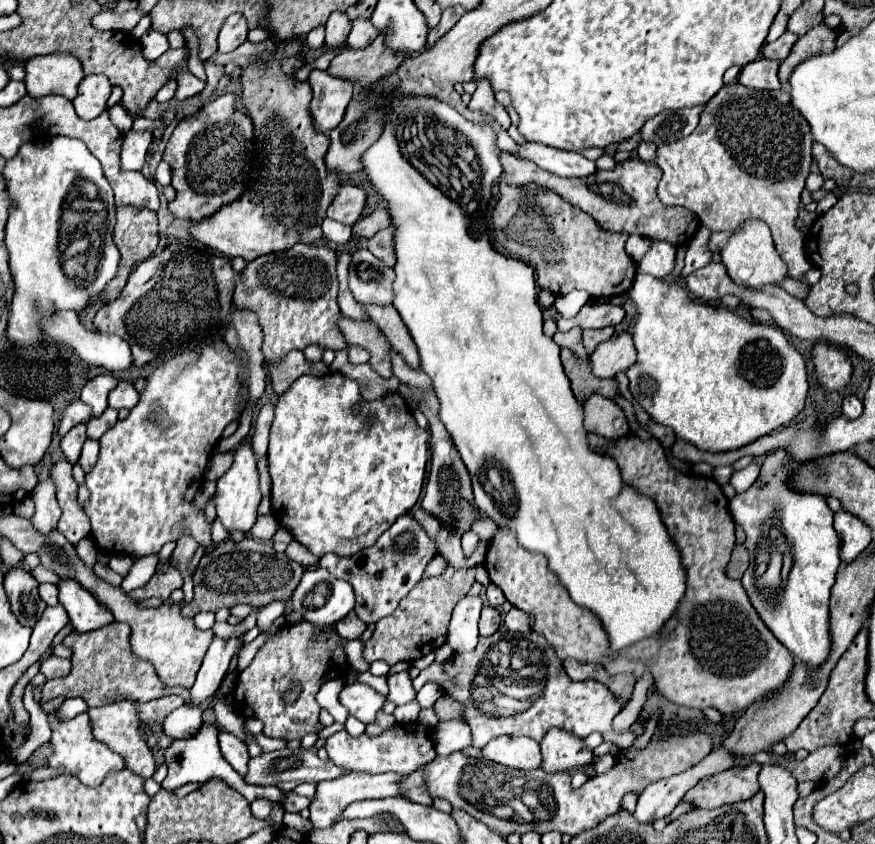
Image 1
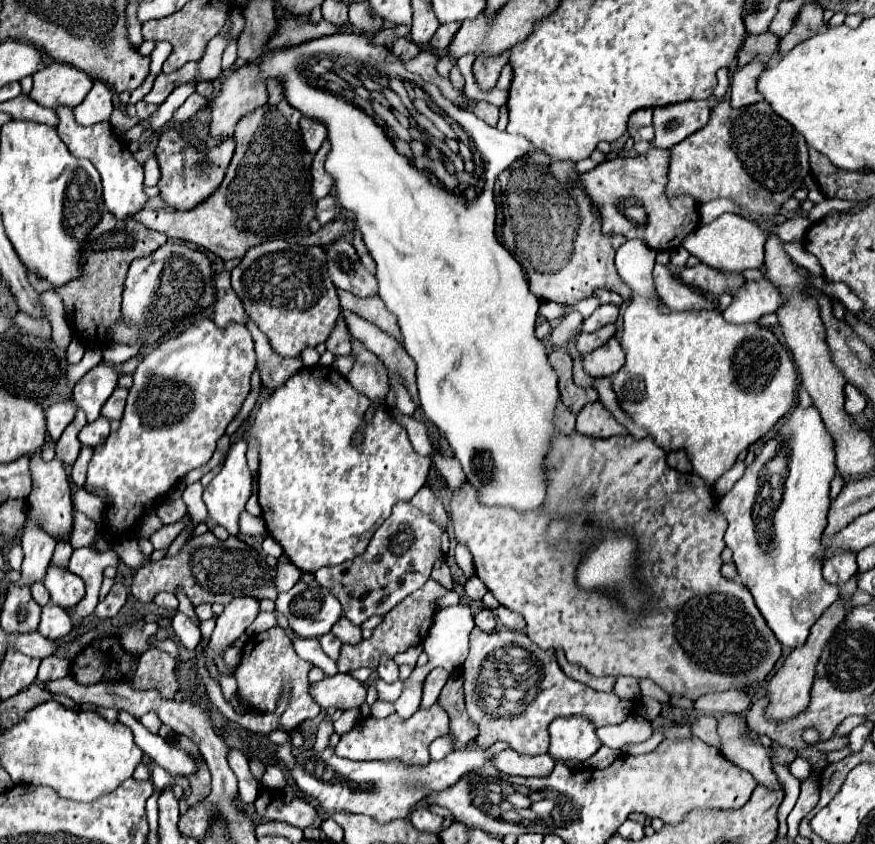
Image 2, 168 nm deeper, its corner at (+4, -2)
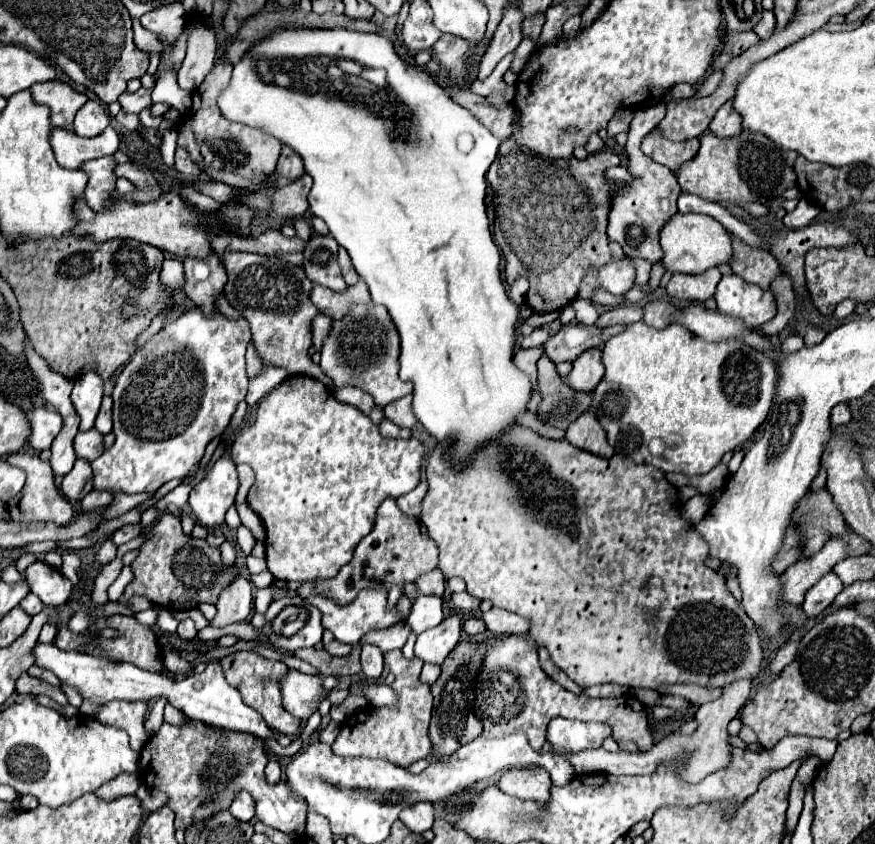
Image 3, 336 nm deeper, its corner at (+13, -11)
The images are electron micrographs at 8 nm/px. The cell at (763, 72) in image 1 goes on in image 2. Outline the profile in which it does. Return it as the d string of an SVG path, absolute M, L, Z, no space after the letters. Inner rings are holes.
M752 61L744 67L738 67L732 75L732 87L730 87L730 103L732 107L746 107L750 103L762 101L758 89L756 89L756 77L760 77L760 71L764 71L766 65L760 61Z

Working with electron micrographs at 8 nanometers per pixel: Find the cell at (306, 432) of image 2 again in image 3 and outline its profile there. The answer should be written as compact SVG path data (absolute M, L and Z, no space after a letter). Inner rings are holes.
M297 374L297 376L289 376L279 388L271 390L257 408L257 418L249 428L241 428L235 434L233 440L233 452L231 452L231 460L235 464L249 464L255 472L255 482L247 494L247 504L263 518L265 522L265 530L267 530L267 568L269 572L277 578L277 580L287 580L287 582L305 582L305 580L317 580L317 578L335 578L337 572L353 558L355 546L361 542L361 538L365 538L375 522L375 512L379 508L379 504L385 498L397 498L399 494L407 494L409 490L413 490L419 484L421 478L421 466L423 466L423 446L419 440L409 438L409 440L395 440L395 438L385 438L379 434L377 424L373 424L363 412L359 412L357 408L343 404L339 400L333 398L333 394L317 380Z

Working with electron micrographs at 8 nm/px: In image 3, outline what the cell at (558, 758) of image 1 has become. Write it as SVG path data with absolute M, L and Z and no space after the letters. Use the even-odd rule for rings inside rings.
M565 718L551 720L547 730L547 740L551 742L553 750L569 752L599 748L607 736L611 736L611 726L603 722L579 722Z

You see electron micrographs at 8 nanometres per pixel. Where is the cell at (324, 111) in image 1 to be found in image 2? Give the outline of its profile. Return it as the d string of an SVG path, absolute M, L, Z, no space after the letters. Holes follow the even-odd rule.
M302 117L300 119L300 129L302 129L302 139L304 139L304 145L306 149L314 155L322 141L326 139L328 131L326 131L326 125L322 121L316 121L316 119L310 119L310 117Z

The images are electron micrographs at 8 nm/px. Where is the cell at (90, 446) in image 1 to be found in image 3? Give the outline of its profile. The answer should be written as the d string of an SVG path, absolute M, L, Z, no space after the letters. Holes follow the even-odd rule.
M75 460L73 470L63 478L61 484L61 492L71 500L83 500L83 496L87 496L91 492L91 464L87 460Z

